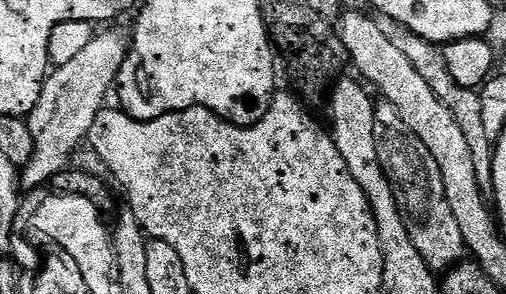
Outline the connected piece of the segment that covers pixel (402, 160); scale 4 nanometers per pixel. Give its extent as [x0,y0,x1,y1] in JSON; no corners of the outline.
[374,100,468,274]

